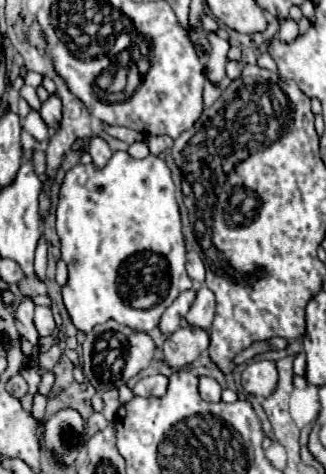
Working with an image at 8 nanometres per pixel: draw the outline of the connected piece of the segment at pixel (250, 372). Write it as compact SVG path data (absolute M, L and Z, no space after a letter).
M254 360L242 372L242 386L246 392L254 394L256 398L266 398L274 392L278 382L278 372L274 362L268 360Z

